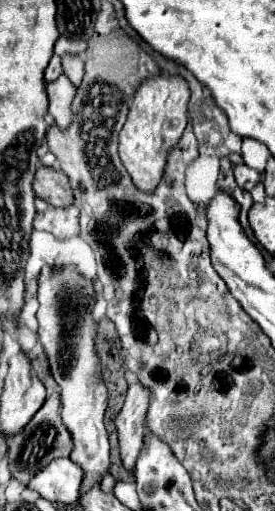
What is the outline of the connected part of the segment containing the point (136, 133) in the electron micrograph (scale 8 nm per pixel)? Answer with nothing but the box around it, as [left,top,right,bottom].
[119,76,189,194]

